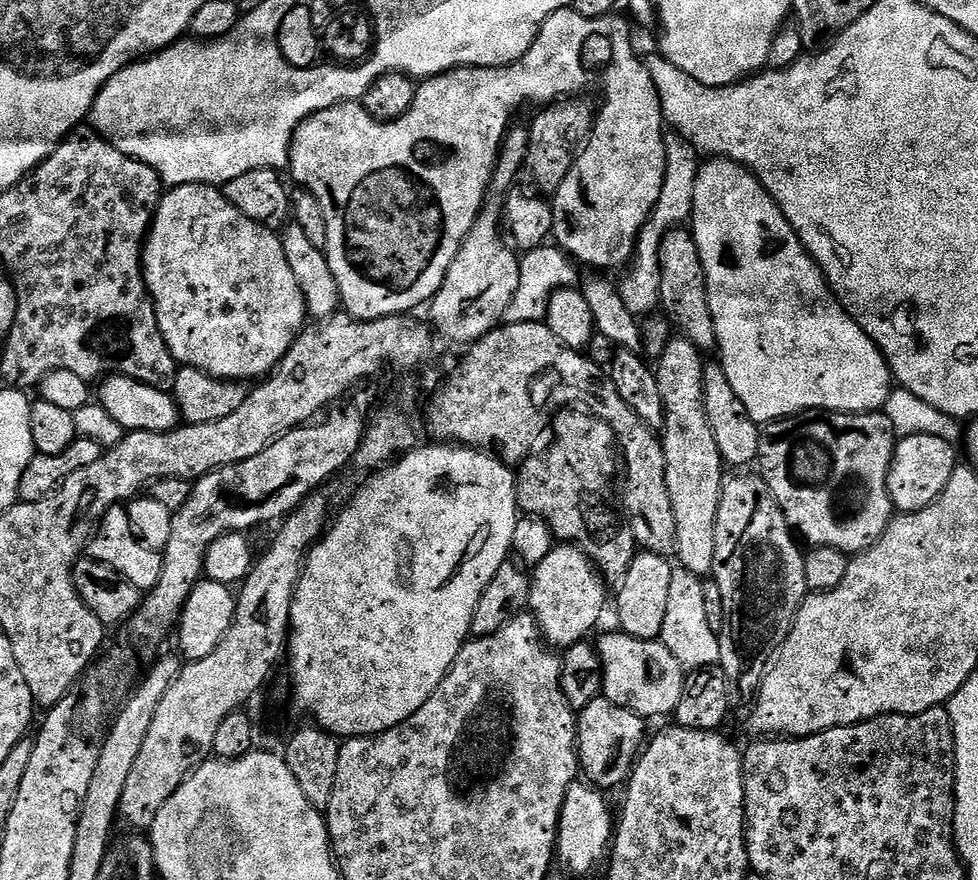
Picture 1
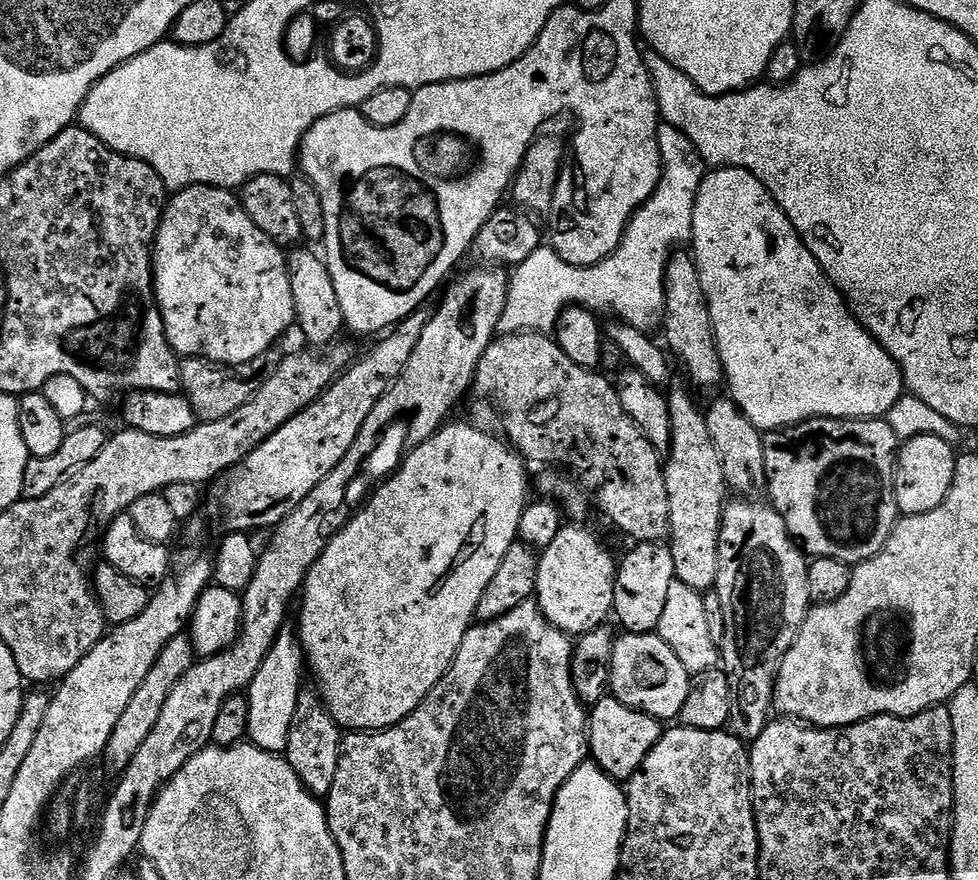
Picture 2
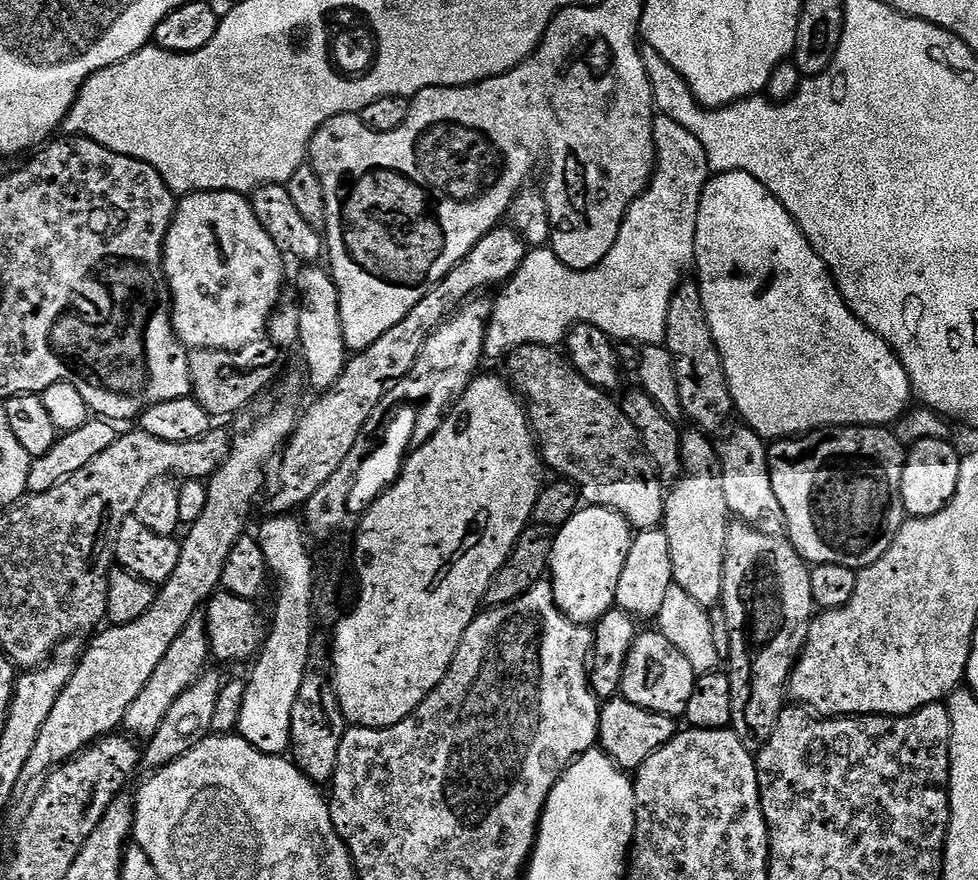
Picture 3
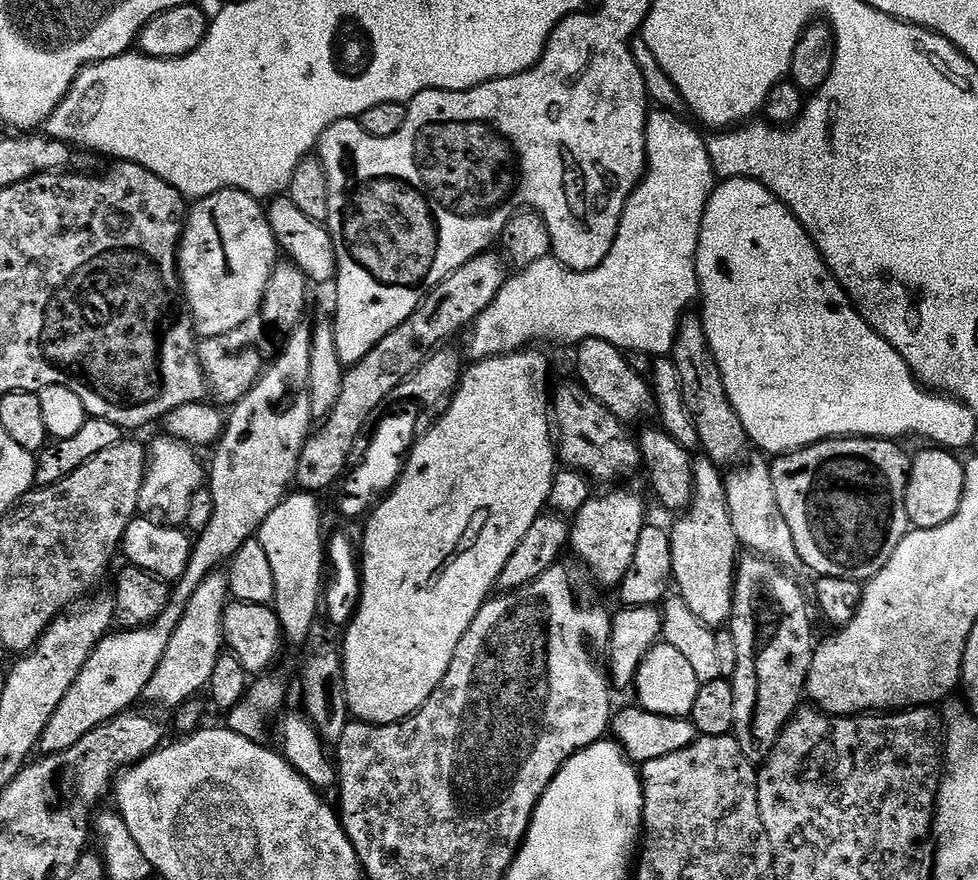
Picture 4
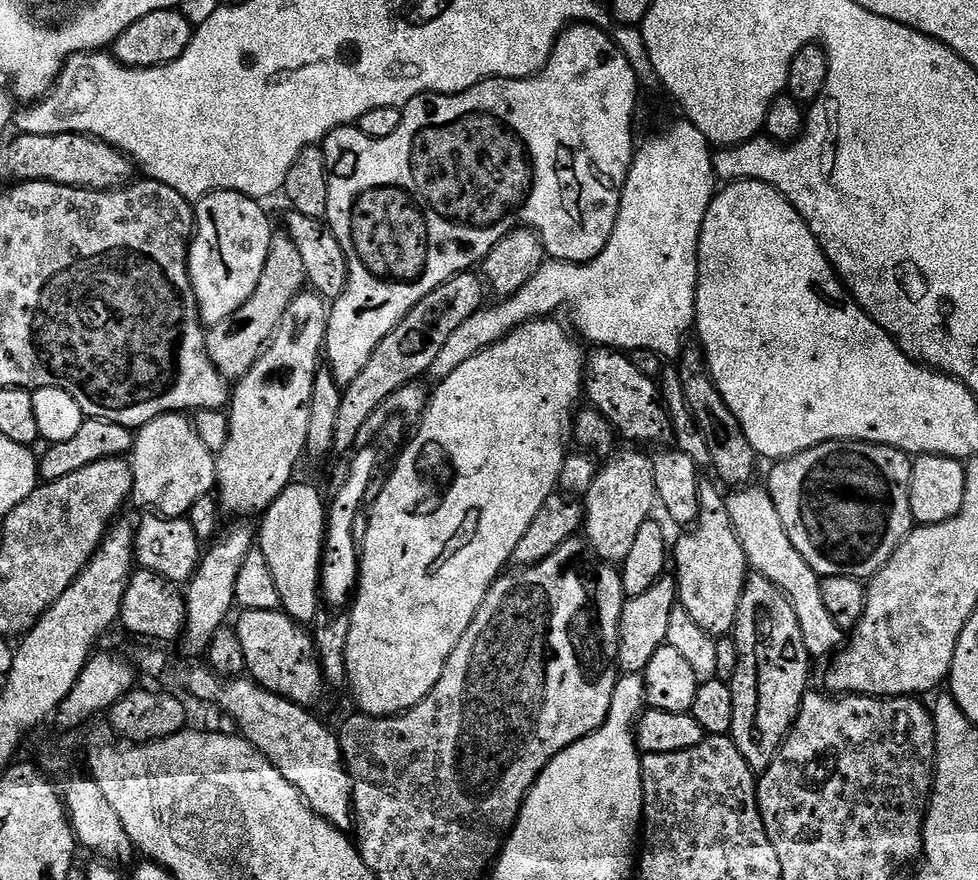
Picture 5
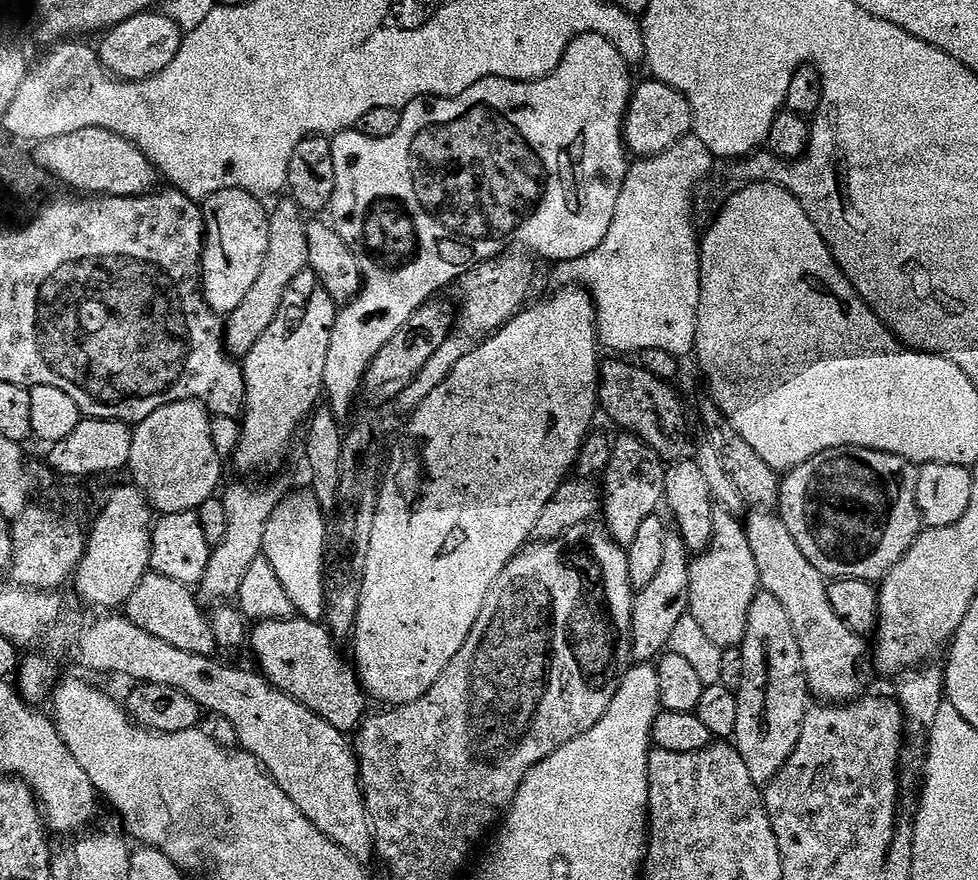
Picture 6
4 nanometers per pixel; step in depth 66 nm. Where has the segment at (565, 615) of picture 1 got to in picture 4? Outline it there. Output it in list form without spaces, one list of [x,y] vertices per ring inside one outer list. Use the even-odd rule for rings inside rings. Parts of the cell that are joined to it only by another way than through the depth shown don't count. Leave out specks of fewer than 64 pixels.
[[[620,488],[617,492],[608,492],[605,496],[593,495],[586,501],[582,510],[577,512],[570,524],[570,548],[576,551],[576,556],[604,584],[619,585],[628,572],[630,562],[634,558],[634,550],[638,547],[638,534],[642,534],[646,523],[644,517],[644,500],[636,492],[627,492]]]

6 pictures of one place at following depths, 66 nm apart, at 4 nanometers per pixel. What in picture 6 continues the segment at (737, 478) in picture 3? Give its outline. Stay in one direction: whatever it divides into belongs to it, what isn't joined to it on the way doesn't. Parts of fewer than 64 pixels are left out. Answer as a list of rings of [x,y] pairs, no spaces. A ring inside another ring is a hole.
[[[768,510],[753,513],[744,524],[744,533],[748,535],[750,550],[754,550],[754,562],[758,562],[760,587],[778,598],[790,618],[798,650],[802,650],[809,693],[832,706],[857,699],[861,695],[860,659],[864,656],[865,641],[834,614],[828,597],[829,581],[798,550],[798,542],[794,542],[779,515]]]

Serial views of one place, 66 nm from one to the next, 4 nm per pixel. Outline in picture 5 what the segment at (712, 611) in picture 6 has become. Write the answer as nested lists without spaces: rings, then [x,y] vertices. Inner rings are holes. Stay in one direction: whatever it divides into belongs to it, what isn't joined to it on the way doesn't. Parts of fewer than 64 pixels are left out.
[[[708,482],[701,483],[700,493],[700,513],[696,523],[677,544],[674,544],[674,575],[678,585],[678,604],[714,638],[727,637],[735,629],[738,618],[738,604],[742,598],[744,584],[750,575],[748,559],[742,550],[742,542],[738,542],[738,534],[734,534],[734,526],[730,522],[730,510],[725,493],[720,493],[714,485]]]

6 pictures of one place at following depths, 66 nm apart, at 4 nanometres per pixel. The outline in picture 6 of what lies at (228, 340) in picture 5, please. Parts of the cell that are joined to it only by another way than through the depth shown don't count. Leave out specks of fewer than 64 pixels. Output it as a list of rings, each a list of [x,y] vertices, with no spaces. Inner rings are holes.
[[[290,198],[284,201],[275,209],[271,209],[268,221],[270,222],[270,250],[266,250],[266,262],[262,266],[262,274],[258,274],[254,286],[242,298],[240,305],[227,313],[224,324],[224,347],[233,357],[243,358],[270,330],[270,322],[278,314],[282,306],[282,298],[290,290],[290,282],[298,278],[298,274],[309,271],[308,254],[309,247],[306,246],[306,220],[302,215],[300,207]]]

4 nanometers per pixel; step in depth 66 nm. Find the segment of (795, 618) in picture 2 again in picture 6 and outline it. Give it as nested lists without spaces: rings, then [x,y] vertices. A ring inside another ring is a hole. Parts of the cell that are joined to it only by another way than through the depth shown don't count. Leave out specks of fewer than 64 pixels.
[[[763,590],[756,593],[748,611],[744,643],[739,649],[742,674],[741,684],[735,689],[738,726],[734,747],[746,762],[752,781],[764,786],[786,766],[790,754],[794,754],[804,716],[810,707],[802,650],[798,650],[798,638],[794,638],[790,618],[774,594]]]

